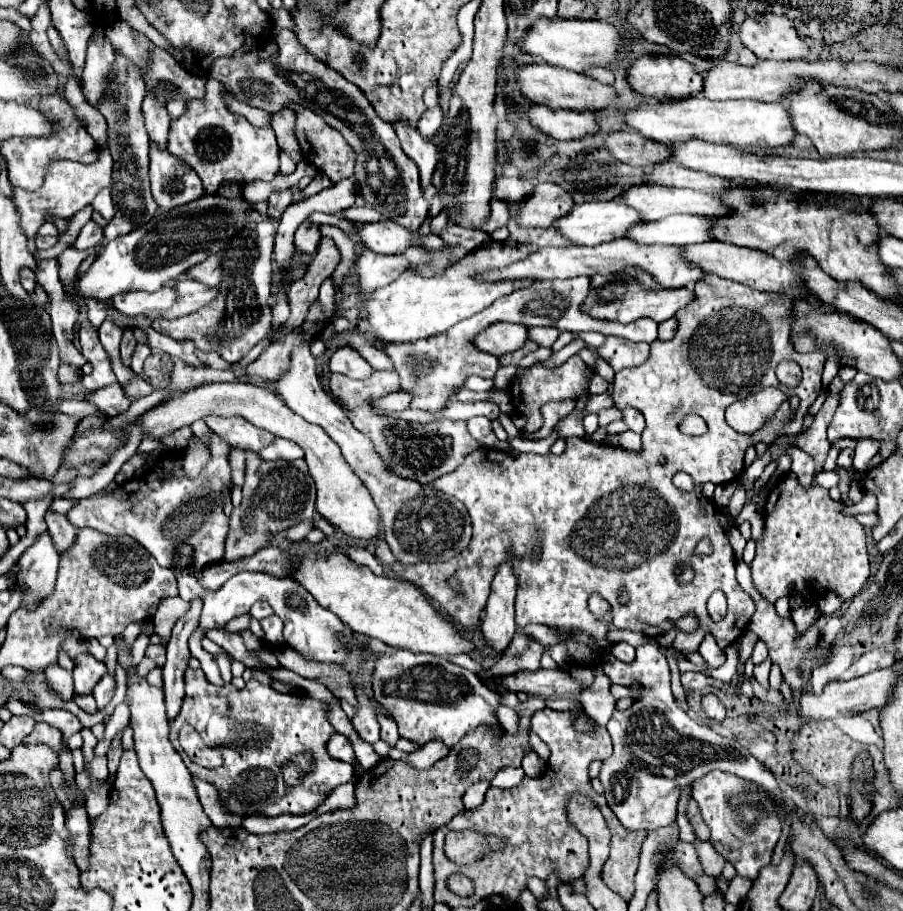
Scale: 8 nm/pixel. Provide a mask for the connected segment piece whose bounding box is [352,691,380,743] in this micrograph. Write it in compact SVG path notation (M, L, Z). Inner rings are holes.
M356 691L356 697L358 697L358 703L360 703L360 709L356 711L356 715L352 719L354 729L368 743L380 741L380 725L374 719L374 713L370 711L370 707L366 707L366 699L362 699L362 695L358 695L358 691Z

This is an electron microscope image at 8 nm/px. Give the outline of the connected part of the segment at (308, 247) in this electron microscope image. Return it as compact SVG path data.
M304 223L294 233L294 245L298 253L312 253L316 249L316 243L320 241L320 231L316 225Z

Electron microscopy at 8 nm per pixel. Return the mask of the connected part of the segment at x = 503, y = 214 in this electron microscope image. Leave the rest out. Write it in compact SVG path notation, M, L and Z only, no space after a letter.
M492 197L492 201L490 201L490 205L492 205L492 215L490 215L490 223L486 225L486 233L494 233L496 229L500 229L500 227L506 227L506 223L508 223L508 211L506 211L506 203L502 203L500 199L494 199Z

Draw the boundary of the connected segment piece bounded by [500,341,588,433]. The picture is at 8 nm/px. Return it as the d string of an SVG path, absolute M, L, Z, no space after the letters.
M526 341L524 347L520 347L518 351L514 353L506 353L500 357L500 365L514 365L516 367L516 375L514 375L514 381L512 381L512 405L520 409L522 417L526 419L526 425L524 425L524 433L536 433L542 425L544 425L544 417L540 413L540 407L548 401L556 401L556 399L574 399L580 395L580 391L588 385L588 373L586 373L586 363L574 355L568 359L568 363L560 365L560 367L554 367L554 369L548 369L546 365L542 365L540 361L530 365L530 367L520 367L518 361L528 353L528 351L536 351L538 349L538 343L534 341Z

